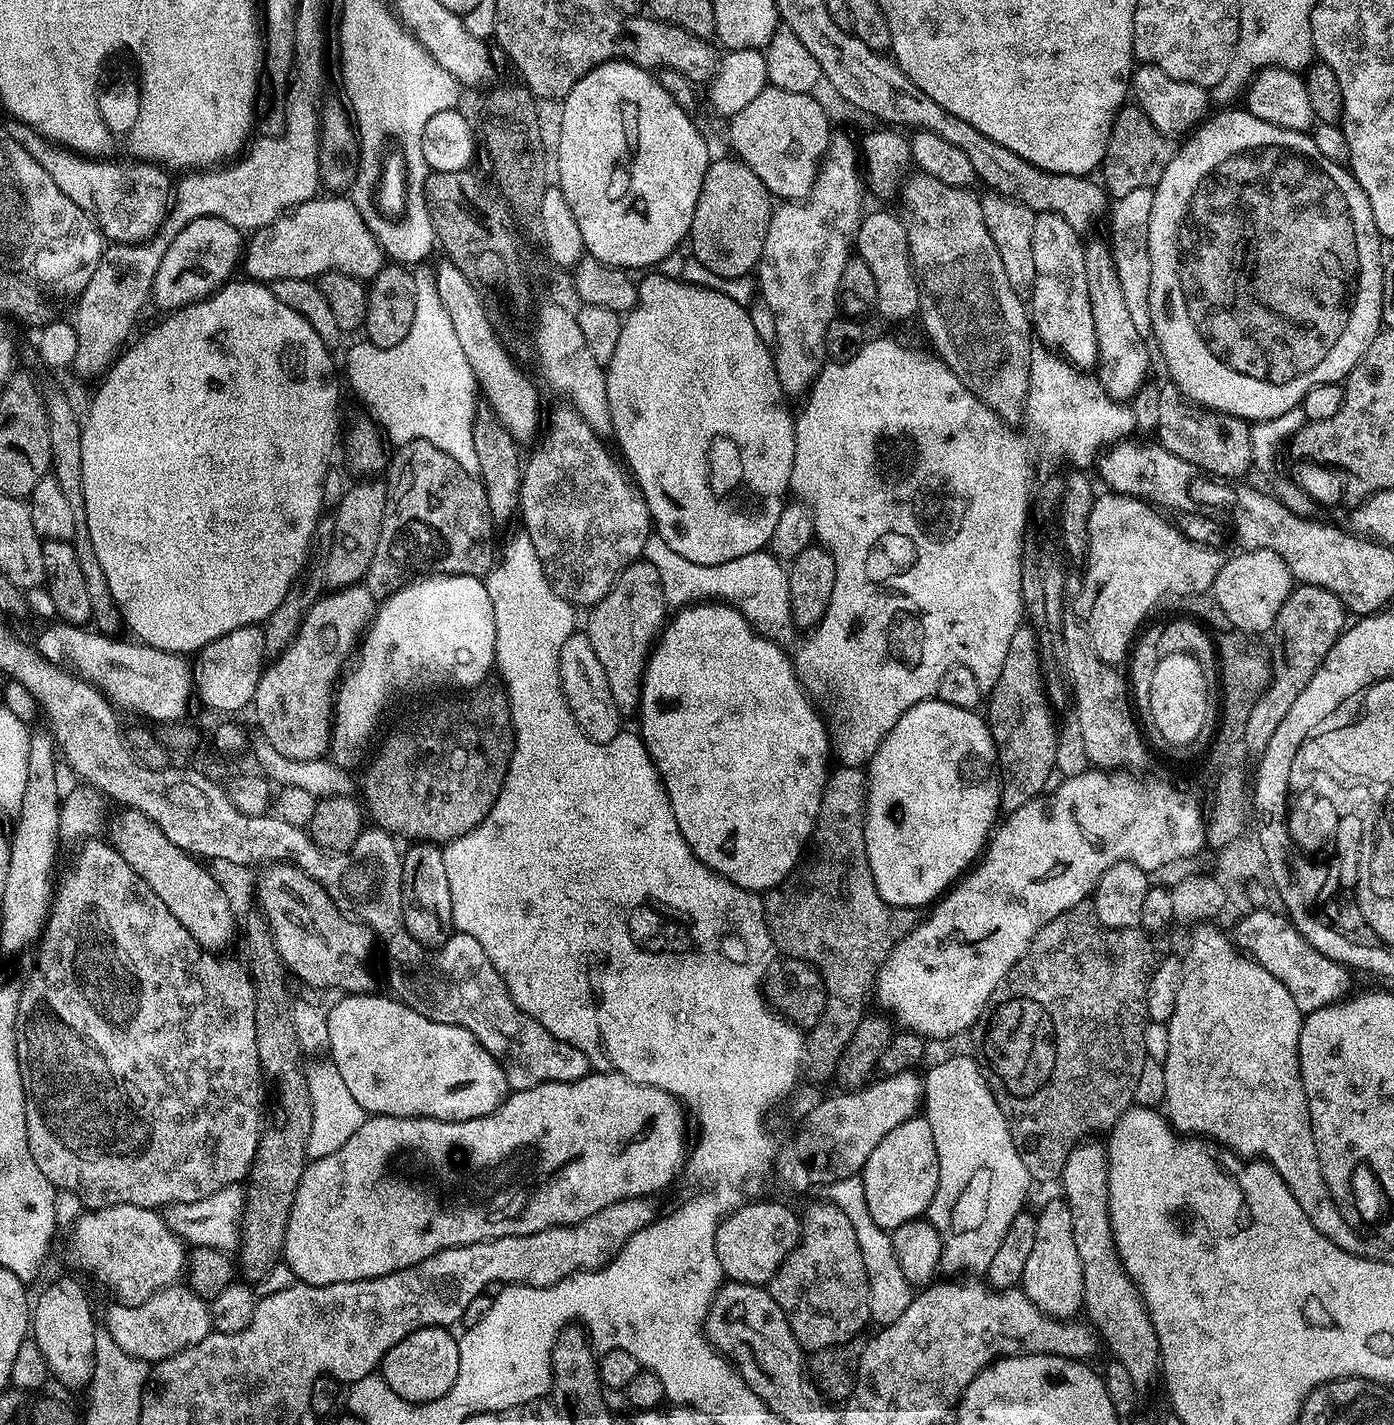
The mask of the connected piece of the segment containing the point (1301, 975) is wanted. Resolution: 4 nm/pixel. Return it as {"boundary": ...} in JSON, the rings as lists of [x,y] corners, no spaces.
{"boundary":[[[1257,907],[1239,921],[1240,936],[1253,948],[1251,951],[1260,963],[1288,987],[1298,1002],[1301,1013],[1307,1014],[1345,999],[1351,993],[1348,991],[1352,988],[1353,973],[1343,964],[1334,962],[1326,954],[1314,950],[1314,946],[1310,946],[1310,942],[1302,938],[1302,934],[1287,915],[1277,912],[1267,912],[1266,909]]]}

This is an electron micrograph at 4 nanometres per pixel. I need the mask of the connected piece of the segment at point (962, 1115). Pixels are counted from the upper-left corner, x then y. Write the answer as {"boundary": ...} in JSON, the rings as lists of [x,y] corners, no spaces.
{"boundary":[[[952,1056],[949,1060],[934,1065],[924,1081],[926,1119],[934,1130],[934,1140],[938,1146],[942,1190],[948,1192],[946,1196],[952,1200],[952,1204],[976,1208],[974,1212],[970,1212],[970,1216],[962,1216],[962,1214],[968,1214],[968,1210],[954,1210],[954,1214],[958,1214],[958,1216],[954,1216],[954,1220],[962,1222],[962,1226],[966,1226],[966,1230],[971,1234],[980,1232],[981,1236],[980,1248],[978,1245],[972,1244],[974,1242],[972,1236],[954,1238],[954,1242],[946,1242],[946,1260],[947,1263],[949,1260],[952,1264],[968,1264],[971,1262],[972,1256],[976,1256],[980,1252],[980,1268],[986,1270],[990,1266],[991,1260],[994,1259],[994,1250],[998,1250],[998,1246],[1002,1246],[1012,1225],[1016,1223],[1017,1216],[1025,1211],[1024,1199],[1028,1196],[1028,1186],[1031,1186],[1032,1179],[1026,1170],[1021,1149],[1016,1149],[1016,1140],[1008,1130],[1010,1120],[1005,1109],[1002,1104],[1002,1109],[1000,1109],[1000,1104],[996,1101],[995,1094],[988,1089],[988,1084],[984,1081],[979,1066],[970,1057]]]}

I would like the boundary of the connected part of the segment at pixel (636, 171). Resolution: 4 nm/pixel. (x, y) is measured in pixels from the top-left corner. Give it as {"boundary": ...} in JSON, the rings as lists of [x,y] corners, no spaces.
{"boundary":[[[611,60],[600,64],[590,74],[586,74],[572,87],[570,94],[564,97],[560,112],[560,141],[554,148],[554,172],[560,175],[558,186],[570,202],[570,210],[574,214],[574,222],[578,222],[578,230],[582,230],[584,251],[589,256],[598,258],[598,262],[609,264],[615,268],[633,270],[632,268],[648,268],[659,266],[664,260],[675,253],[675,248],[689,239],[691,220],[694,218],[695,207],[698,204],[699,192],[702,190],[703,178],[710,163],[704,133],[690,117],[684,113],[684,108],[655,80],[653,73],[647,68],[639,68],[626,60]]]}

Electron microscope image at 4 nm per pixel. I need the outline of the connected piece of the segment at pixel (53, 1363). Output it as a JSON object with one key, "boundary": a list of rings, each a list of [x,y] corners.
{"boundary":[[[56,1280],[40,1297],[35,1297],[30,1332],[46,1354],[49,1373],[65,1388],[87,1389],[96,1373],[96,1316],[84,1288],[76,1280]]]}

